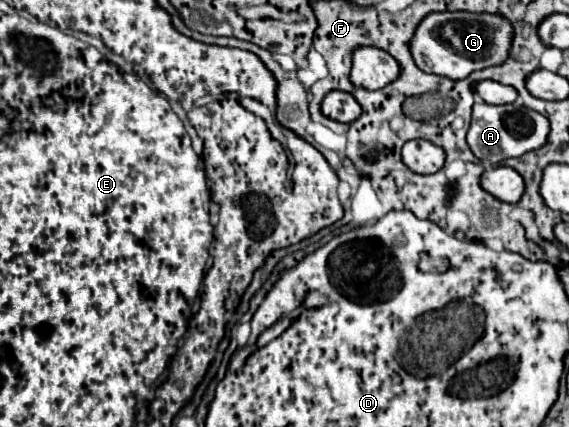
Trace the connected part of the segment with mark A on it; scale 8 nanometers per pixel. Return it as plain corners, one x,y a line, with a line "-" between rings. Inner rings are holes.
476,102
472,108
468,146
478,160
488,160
492,164
498,164
506,158
516,158
544,146
548,130
550,130
548,120
526,106
518,106
516,110
514,104
496,106
496,104
486,104
486,102

